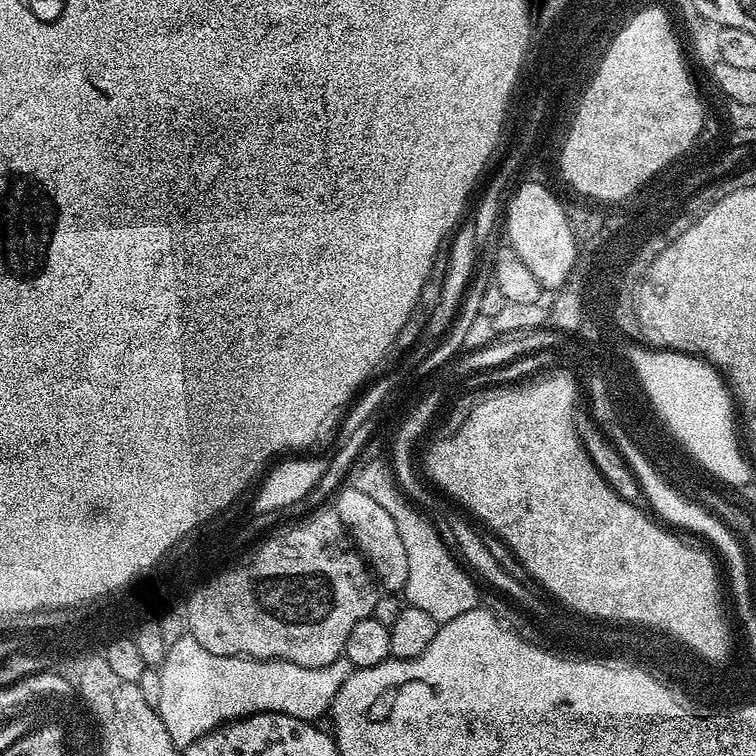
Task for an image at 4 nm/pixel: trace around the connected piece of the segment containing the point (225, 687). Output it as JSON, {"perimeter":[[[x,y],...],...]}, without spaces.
{"perimeter":[[[185,634],[176,641],[167,645],[164,662],[159,666],[159,672],[162,683],[160,684],[160,697],[156,706],[156,711],[159,712],[162,722],[166,726],[166,734],[170,734],[172,741],[176,743],[177,749],[182,749],[190,742],[194,742],[204,732],[209,732],[211,728],[217,727],[229,720],[238,720],[241,716],[251,716],[253,712],[281,712],[282,714],[290,714],[299,720],[309,722],[319,721],[319,716],[329,711],[332,707],[332,699],[338,694],[338,690],[342,686],[342,682],[347,678],[350,665],[347,660],[341,658],[333,662],[325,668],[307,668],[306,666],[298,666],[294,662],[286,662],[285,660],[254,660],[246,656],[219,656],[210,650],[202,647],[191,634]]]}

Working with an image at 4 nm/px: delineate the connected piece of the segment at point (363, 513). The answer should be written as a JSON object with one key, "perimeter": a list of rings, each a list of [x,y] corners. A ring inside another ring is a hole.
{"perimeter":[[[351,484],[337,491],[334,507],[357,551],[364,556],[371,571],[377,576],[379,585],[390,594],[403,591],[409,578],[409,559],[394,518],[378,502],[375,502],[374,498]]]}

